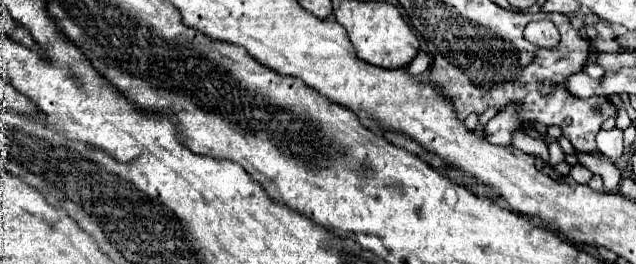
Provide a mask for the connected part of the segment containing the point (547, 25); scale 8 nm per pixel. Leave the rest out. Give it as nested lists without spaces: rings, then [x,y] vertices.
[[[550,20],[530,22],[524,29],[525,38],[542,48],[556,48],[560,42],[558,28]]]

